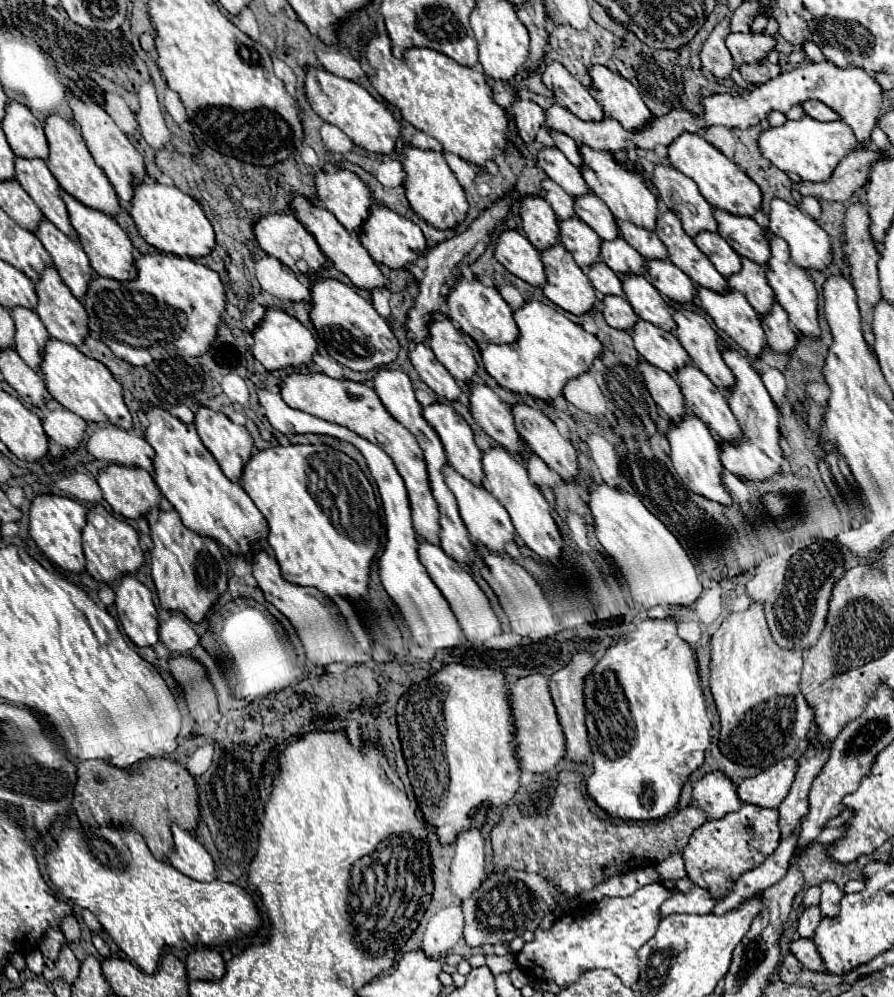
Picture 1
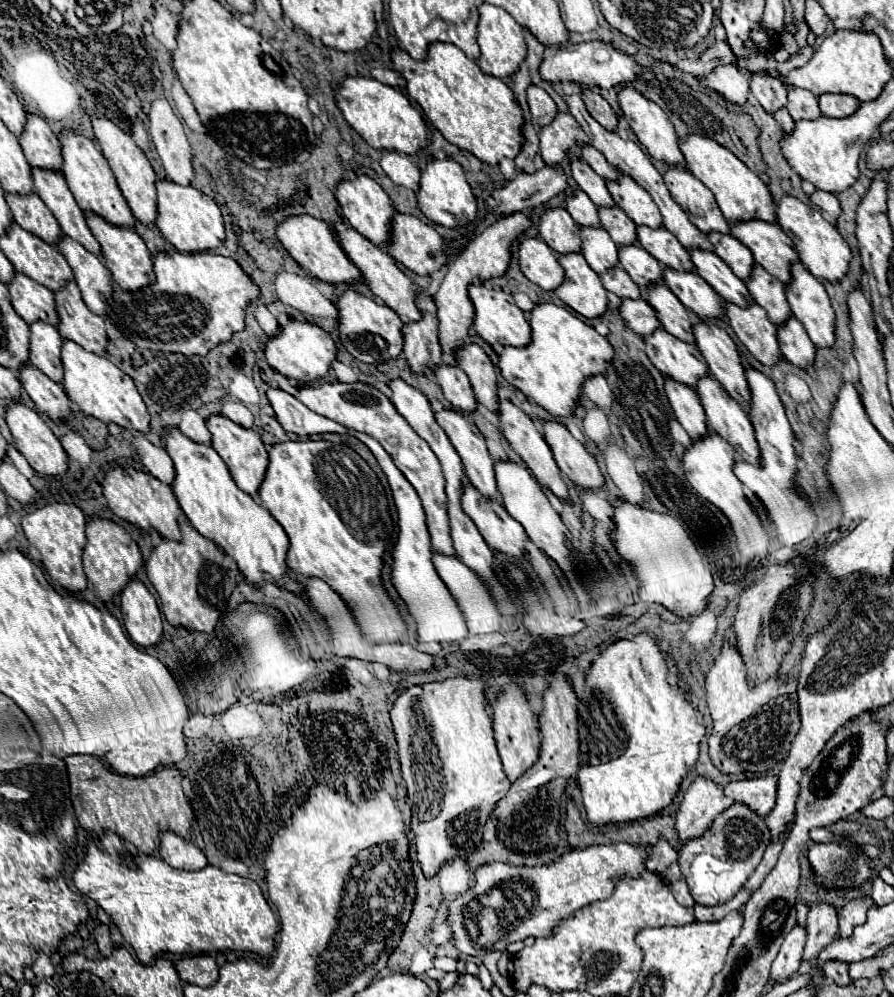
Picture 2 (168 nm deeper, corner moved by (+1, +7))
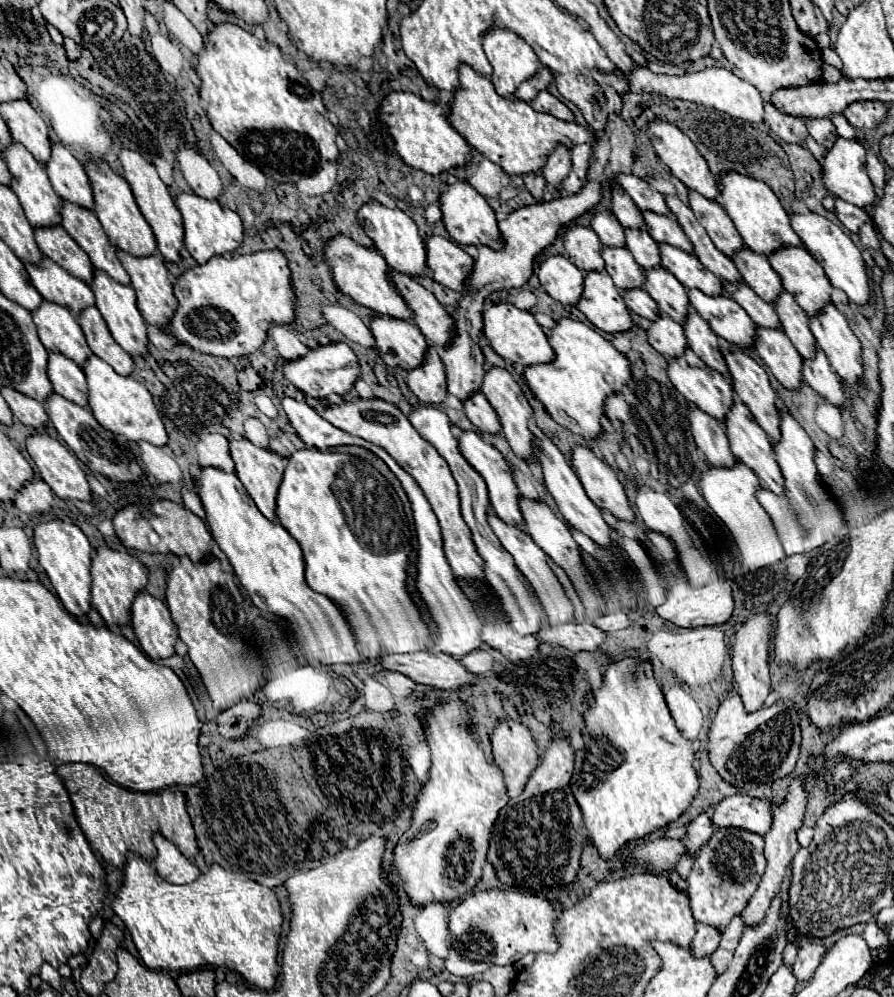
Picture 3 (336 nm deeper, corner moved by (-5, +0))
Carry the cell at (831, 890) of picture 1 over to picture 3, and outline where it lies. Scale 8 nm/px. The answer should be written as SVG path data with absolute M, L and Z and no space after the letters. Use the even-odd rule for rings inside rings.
M813 939L805 947L801 947L801 951L793 963L793 973L795 973L797 981L809 981L813 971L821 963L823 955L825 955L825 947L819 939Z

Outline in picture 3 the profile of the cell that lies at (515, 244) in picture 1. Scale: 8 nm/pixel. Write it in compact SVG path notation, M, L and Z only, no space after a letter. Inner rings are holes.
M563 255L541 259L537 269L543 289L563 305L575 305L583 291L583 273Z

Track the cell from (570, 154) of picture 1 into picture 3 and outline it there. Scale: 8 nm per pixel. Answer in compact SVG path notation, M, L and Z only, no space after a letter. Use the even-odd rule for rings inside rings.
M619 173L615 177L615 181L623 187L623 191L637 203L639 209L649 209L655 213L663 213L663 215L671 215L671 211L665 205L663 195L647 181L635 177L635 175L627 175L627 173Z

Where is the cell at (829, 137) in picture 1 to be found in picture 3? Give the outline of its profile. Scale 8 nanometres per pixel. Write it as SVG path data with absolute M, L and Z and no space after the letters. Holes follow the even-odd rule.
M837 137L833 147L829 147L829 151L825 153L825 157L821 161L821 179L825 181L825 189L829 189L831 195L871 211L871 205L875 201L875 191L873 191L873 183L865 171L865 153L867 151L859 139Z

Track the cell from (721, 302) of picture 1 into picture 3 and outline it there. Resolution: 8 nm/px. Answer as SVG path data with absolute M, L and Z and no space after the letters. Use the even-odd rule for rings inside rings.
M757 327L753 347L783 387L799 387L803 357L797 353L797 349L791 345L789 337L781 329Z

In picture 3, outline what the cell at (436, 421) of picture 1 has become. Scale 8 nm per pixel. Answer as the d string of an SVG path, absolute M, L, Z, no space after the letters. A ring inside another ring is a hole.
M463 431L461 437L459 437L459 451L461 455L469 461L469 465L485 479L487 483L487 489L489 489L489 501L491 501L491 507L493 511L509 525L523 525L523 517L521 517L521 511L519 511L519 489L515 487L513 483L513 477L511 477L511 467L509 463L505 463L505 457L489 443L485 443L481 439L479 433L475 431Z

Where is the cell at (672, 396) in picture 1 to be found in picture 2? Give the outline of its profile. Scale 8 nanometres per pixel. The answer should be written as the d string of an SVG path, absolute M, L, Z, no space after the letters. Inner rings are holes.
M665 378L667 382L667 398L673 406L675 418L679 424L687 430L691 440L701 440L709 434L707 422L705 422L705 410L701 406L701 400L697 392L689 386L683 386L671 378Z

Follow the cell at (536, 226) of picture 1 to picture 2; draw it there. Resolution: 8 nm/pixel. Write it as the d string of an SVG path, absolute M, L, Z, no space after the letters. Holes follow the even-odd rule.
M553 208L545 212L539 222L539 236L559 254L581 252L579 224L565 208Z

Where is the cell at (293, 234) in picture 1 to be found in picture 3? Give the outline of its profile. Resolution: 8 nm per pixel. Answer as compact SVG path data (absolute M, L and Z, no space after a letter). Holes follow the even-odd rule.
M335 235L323 243L323 261L331 267L333 281L343 295L349 295L353 301L357 301L363 307L369 307L371 311L375 311L379 315L411 319L413 313L407 307L407 303L401 299L401 295L395 291L391 281L387 279L389 265L377 249L365 249L363 245L357 245L351 237Z

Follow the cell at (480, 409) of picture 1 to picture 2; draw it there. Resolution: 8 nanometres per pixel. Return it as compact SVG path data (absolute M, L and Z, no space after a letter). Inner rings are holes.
M499 400L499 422L501 422L501 432L503 436L509 440L511 448L525 460L527 468L533 472L533 476L537 478L537 482L545 488L549 488L557 498L565 500L565 502L571 502L571 496L569 496L569 488L567 484L563 482L561 478L561 470L553 458L553 452L549 448L549 444L545 442L543 434L541 434L541 426L531 420L523 410L519 410L515 404L507 402L507 400Z

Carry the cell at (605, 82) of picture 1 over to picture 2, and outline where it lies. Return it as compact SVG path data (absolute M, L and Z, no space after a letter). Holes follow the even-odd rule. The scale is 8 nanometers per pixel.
M623 86L621 92L619 92L619 104L623 108L623 118L627 120L627 124L631 126L631 130L637 134L639 142L647 148L647 152L655 160L661 160L661 162L665 162L669 166L683 166L683 168L687 166L685 158L683 158L683 152L679 150L679 138L675 134L675 128L669 122L669 116L655 102L647 100L637 90L633 90L629 86Z

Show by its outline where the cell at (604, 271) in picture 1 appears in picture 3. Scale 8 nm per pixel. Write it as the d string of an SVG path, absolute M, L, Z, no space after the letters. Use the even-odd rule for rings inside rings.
M623 289L621 291L621 297L625 301L625 305L635 311L637 315L645 317L645 319L655 319L659 315L659 309L657 309L657 303L651 299L651 295L643 289Z

